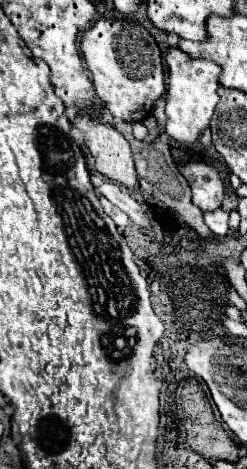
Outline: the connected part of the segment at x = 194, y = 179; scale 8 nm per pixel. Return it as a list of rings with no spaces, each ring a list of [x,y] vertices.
[[[187,163],[179,169],[191,185],[193,203],[201,211],[215,211],[223,203],[223,181],[213,165],[207,163]]]

